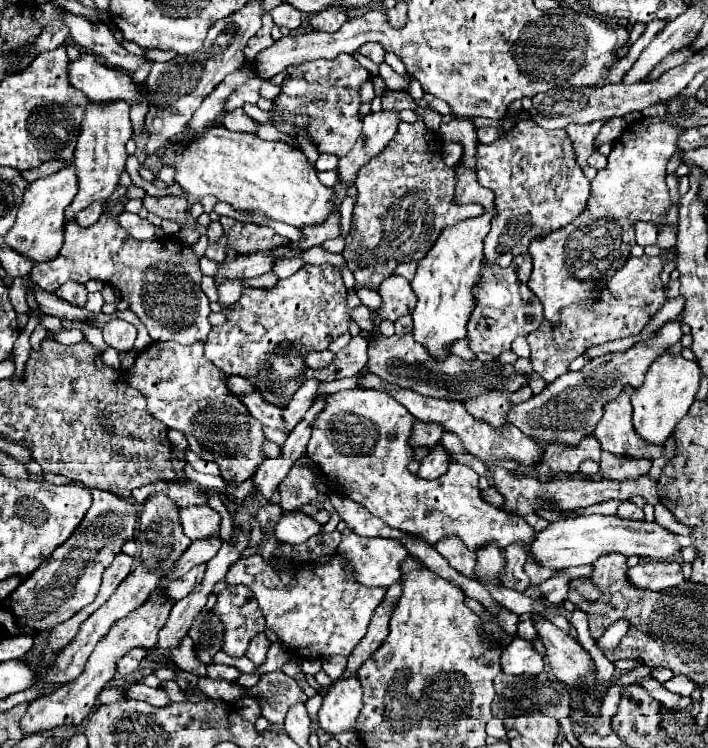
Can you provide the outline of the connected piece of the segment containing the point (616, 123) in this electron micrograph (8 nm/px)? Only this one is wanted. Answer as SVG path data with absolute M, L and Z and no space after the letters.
M610 118L610 120L602 126L602 130L600 130L598 138L596 138L596 148L598 148L600 144L604 144L604 142L614 142L614 140L624 132L626 126L628 126L628 124L626 124L624 118Z

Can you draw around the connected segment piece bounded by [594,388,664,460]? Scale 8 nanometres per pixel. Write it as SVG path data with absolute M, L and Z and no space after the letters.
M622 388L622 392L618 394L618 398L614 398L610 404L606 404L602 420L598 422L598 428L594 428L594 438L600 442L600 448L606 452L614 452L614 454L628 454L632 458L658 458L662 456L662 446L654 446L648 444L646 440L642 440L632 426L632 404L630 404L630 394L634 392L634 388Z

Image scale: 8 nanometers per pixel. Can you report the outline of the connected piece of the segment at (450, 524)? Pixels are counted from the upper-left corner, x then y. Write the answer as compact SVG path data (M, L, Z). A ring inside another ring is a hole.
M364 388L340 390L336 394L326 396L326 406L316 416L312 436L308 442L308 458L314 460L314 464L328 478L328 482L338 494L342 492L350 500L362 504L370 514L382 518L392 528L422 536L428 544L436 544L438 540L448 538L448 536L458 536L466 544L466 548L472 552L476 552L478 548L484 548L486 544L496 544L502 552L506 550L508 544L514 544L514 542L522 542L530 546L536 536L534 528L528 526L522 516L508 516L508 512L498 510L490 506L488 502L484 502L478 488L480 476L470 466L452 460L450 468L438 480L420 480L418 476L408 472L406 466L412 462L412 456L414 456L414 450L408 446L412 424L414 424L414 416L394 398L390 398L386 392L364 390ZM372 438L392 438L380 450L380 456L376 454L376 458L374 458Z

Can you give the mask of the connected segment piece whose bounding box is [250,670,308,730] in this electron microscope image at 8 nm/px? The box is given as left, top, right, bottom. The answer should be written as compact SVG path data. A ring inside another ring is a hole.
M282 670L262 674L260 680L250 688L250 696L260 704L262 716L268 720L272 730L283 728L290 704L308 700L296 680L286 676Z

